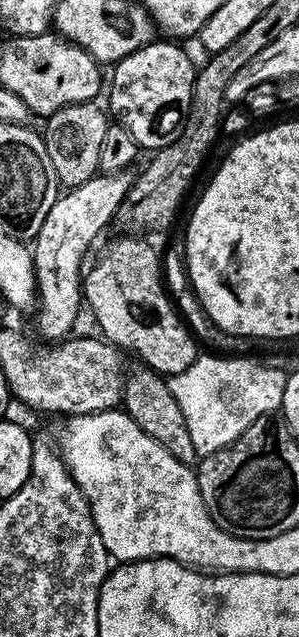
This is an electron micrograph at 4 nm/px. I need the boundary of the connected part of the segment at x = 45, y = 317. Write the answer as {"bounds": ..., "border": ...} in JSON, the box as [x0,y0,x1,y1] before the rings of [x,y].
{"bounds":[31,169,135,340],"border":[[[130,169],[113,173],[98,173],[84,182],[83,185],[72,187],[58,198],[47,212],[36,238],[33,240],[31,253],[33,256],[34,281],[38,299],[41,298],[41,314],[37,318],[37,330],[45,340],[64,340],[74,333],[73,324],[83,308],[82,273],[79,272],[85,252],[108,224],[109,220],[116,217],[122,203],[127,200],[135,181]]]}

